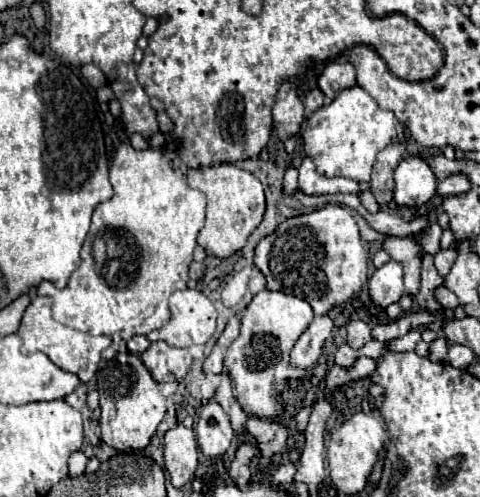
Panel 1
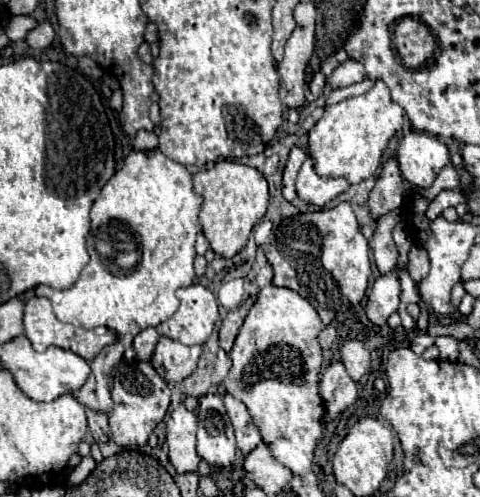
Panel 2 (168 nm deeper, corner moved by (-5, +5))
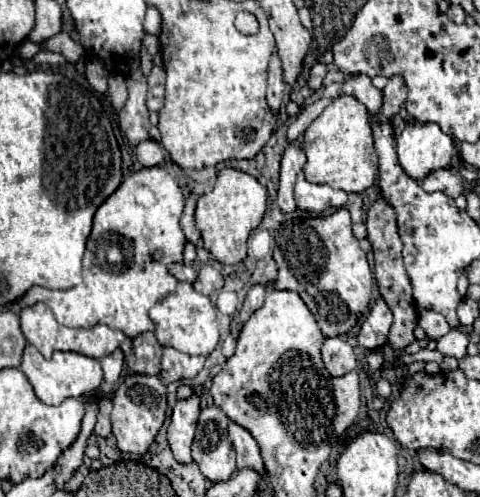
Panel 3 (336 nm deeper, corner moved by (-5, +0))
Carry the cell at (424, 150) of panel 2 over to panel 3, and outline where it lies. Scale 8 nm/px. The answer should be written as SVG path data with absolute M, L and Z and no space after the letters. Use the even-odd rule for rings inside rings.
M408 124L404 132L396 138L396 150L400 166L406 170L410 178L420 182L422 178L426 178L426 174L440 168L448 168L450 158L454 154L454 142L436 124Z

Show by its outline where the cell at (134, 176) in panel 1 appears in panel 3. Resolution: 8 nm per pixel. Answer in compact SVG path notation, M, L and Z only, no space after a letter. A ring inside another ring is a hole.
M152 166L152 168L140 168L138 172L134 172L134 174L130 174L128 178L124 178L122 180L122 186L118 186L118 190L114 192L114 194L110 194L110 198L106 198L106 202L102 202L102 206L96 210L96 214L94 214L94 226L92 226L90 238L88 238L88 244L86 244L86 254L84 254L84 282L82 284L78 284L78 286L74 286L74 288L70 288L70 290L50 290L50 288L40 288L40 286L34 286L34 288L30 288L26 294L24 294L24 304L26 306L32 306L32 304L36 304L36 302L46 302L46 306L50 306L50 310L54 312L54 316L56 316L56 320L62 324L62 326L68 326L68 328L90 328L90 326L96 326L96 324L106 324L106 326L110 326L110 328L116 328L116 330L122 330L128 338L136 338L138 334L144 334L144 332L152 332L156 326L154 326L154 322L150 320L150 316L148 316L148 310L154 306L154 304L158 304L158 302L162 302L162 298L166 298L166 294L174 294L174 290L176 290L176 286L178 286L178 278L174 278L174 274L170 274L170 264L176 264L176 262L182 262L182 254L184 254L184 246L186 246L186 236L184 236L184 232L182 232L182 228L180 228L180 218L182 218L182 212L184 212L184 204L186 204L186 196L184 196L184 190L182 190L182 186L168 174L168 170L166 168L162 168L162 166ZM112 242L114 242L114 248L118 246L120 248L120 252L122 252L122 262L118 262L118 264L108 264L108 260L106 260L106 254L108 254L108 250L112 248Z

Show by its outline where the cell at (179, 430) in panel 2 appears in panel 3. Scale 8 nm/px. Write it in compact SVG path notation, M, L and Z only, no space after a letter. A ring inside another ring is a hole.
M194 394L188 400L178 400L168 426L168 444L172 448L172 454L178 462L190 464L190 448L194 442L194 430L200 414L200 398Z

